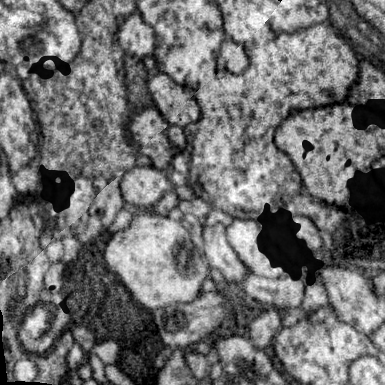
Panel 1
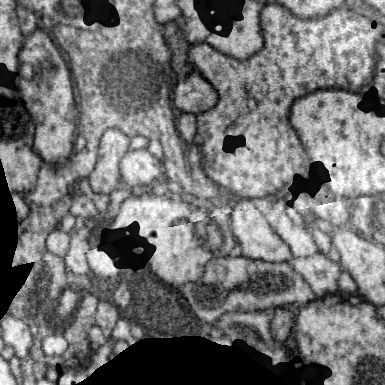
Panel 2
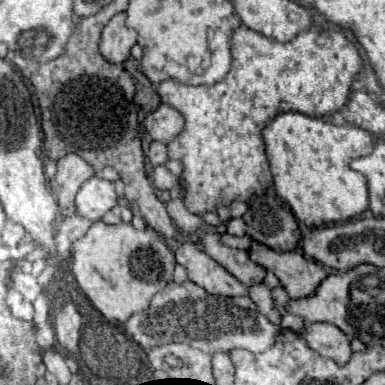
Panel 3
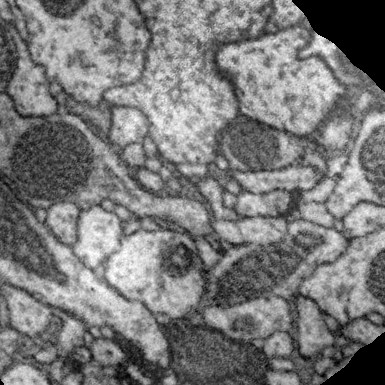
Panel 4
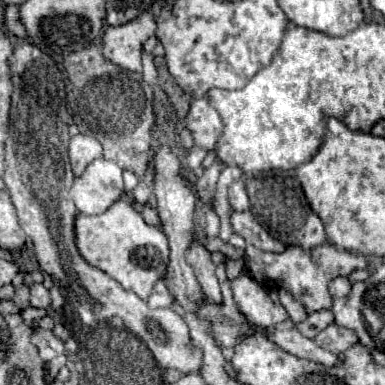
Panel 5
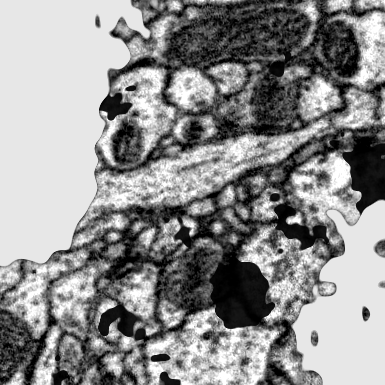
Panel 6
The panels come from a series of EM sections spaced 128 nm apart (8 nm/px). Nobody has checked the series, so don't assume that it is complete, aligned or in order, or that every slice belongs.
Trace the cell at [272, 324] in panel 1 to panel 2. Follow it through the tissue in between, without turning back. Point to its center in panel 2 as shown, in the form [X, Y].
[284, 318]

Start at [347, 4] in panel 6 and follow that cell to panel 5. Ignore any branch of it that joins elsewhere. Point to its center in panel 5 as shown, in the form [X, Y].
[13, 24]

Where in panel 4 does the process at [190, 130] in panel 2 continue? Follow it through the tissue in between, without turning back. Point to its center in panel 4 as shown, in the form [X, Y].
[134, 154]

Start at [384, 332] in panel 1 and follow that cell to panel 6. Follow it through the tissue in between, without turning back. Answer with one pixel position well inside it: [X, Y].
[71, 359]

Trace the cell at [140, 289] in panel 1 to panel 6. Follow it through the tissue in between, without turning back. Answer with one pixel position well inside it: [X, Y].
[131, 118]

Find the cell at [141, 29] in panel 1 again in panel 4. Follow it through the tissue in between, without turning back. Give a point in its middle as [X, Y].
[30, 88]

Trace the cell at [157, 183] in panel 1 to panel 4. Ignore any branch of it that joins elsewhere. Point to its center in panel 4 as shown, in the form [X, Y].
[101, 233]

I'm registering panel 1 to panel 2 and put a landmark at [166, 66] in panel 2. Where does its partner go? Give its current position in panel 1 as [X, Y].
[133, 103]

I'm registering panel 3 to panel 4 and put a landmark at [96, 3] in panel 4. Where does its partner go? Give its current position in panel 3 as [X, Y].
[215, 5]

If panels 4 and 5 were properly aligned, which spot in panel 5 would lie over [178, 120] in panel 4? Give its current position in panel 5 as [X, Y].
[238, 147]

